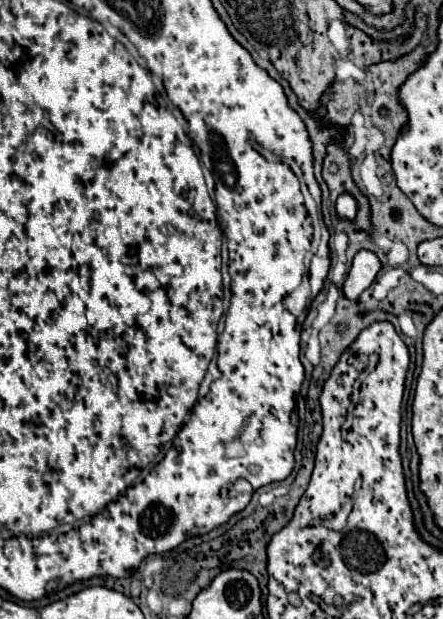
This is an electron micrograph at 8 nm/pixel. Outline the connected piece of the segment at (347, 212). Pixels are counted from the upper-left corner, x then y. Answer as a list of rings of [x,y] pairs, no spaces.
[[[348,193],[340,195],[338,201],[336,201],[336,211],[344,219],[354,219],[354,215],[356,215],[356,201],[354,201],[354,197],[348,195]]]

